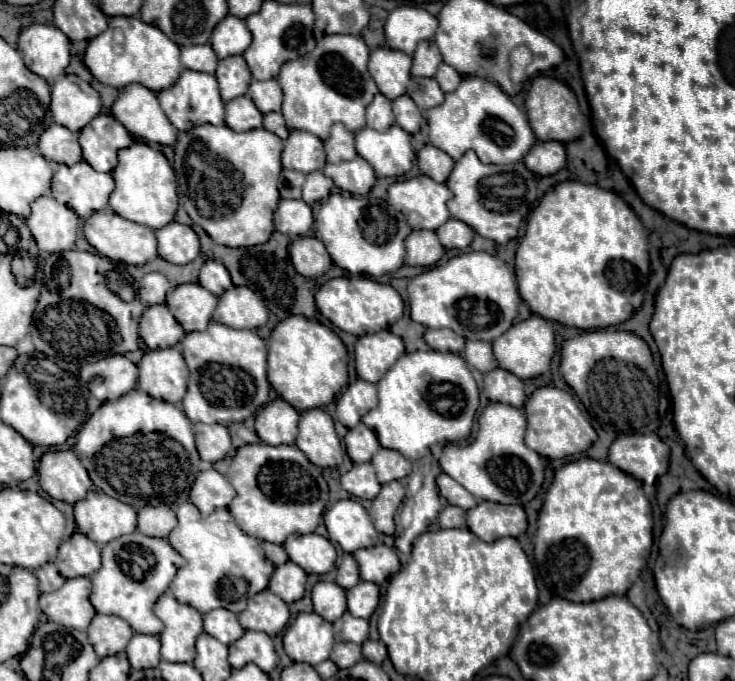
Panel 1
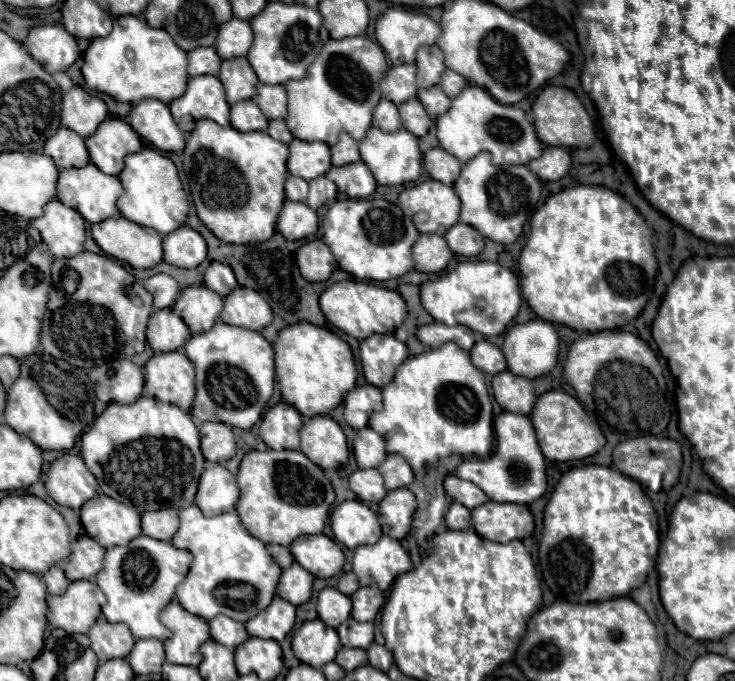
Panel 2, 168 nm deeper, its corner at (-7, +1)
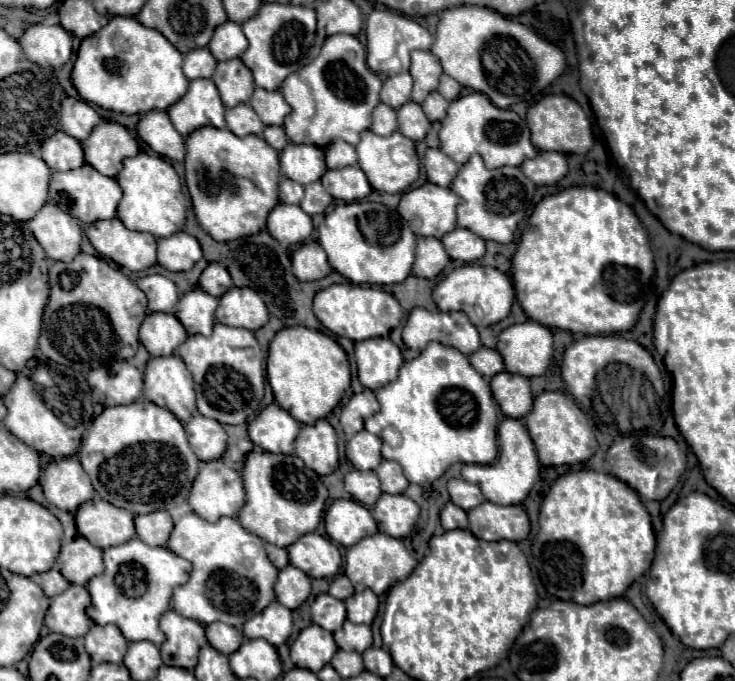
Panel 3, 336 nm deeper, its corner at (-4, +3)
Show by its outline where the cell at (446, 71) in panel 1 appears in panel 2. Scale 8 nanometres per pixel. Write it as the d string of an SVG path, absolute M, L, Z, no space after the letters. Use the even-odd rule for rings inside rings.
M445 69L443 71L443 77L441 77L441 89L447 93L447 97L457 97L465 85L467 85L467 79L463 75L459 75L457 71L451 71L451 69Z

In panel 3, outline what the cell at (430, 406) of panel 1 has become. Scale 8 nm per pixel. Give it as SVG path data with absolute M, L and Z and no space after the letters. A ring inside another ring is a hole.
M428 343L428 347L416 359L402 365L396 381L376 391L376 399L380 403L380 411L364 423L364 429L382 439L382 457L398 461L404 467L404 475L408 475L410 483L430 487L454 463L488 465L498 455L498 421L490 387L482 379L482 375L468 363L468 357L460 355L460 351L452 347L444 347L442 343Z

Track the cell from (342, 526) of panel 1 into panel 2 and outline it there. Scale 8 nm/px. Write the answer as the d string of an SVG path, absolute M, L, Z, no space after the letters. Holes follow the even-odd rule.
M359 499L343 501L333 509L331 529L335 539L349 549L371 545L383 535L377 515Z

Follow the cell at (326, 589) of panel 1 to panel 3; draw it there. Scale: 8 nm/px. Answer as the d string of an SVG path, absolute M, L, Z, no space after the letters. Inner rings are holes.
M322 593L312 603L310 615L312 615L312 623L324 627L326 631L336 631L346 621L346 607L344 601L334 599L328 593Z

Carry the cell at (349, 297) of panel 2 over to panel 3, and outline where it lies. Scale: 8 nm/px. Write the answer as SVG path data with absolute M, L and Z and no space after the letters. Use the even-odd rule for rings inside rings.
M354 283L330 285L318 291L314 297L312 311L328 331L340 337L348 337L352 341L362 341L370 337L388 337L388 333L400 323L404 315L400 303L390 293L374 287L360 287Z

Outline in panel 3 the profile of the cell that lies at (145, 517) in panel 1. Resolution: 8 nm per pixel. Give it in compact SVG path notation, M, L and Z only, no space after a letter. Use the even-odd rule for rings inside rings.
M154 511L148 515L136 515L136 535L150 547L164 547L174 529L172 517L168 511Z

